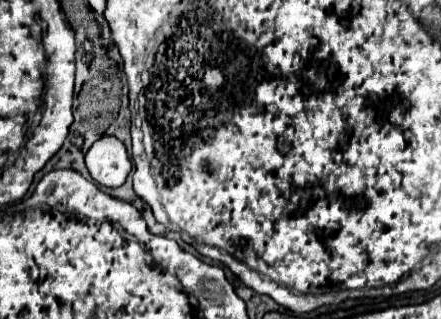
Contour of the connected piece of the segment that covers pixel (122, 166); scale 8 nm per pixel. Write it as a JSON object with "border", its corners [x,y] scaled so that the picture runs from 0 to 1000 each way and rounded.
{"border":[[[229,426],[193,489],[206,558],[234,583],[274,583],[297,533],[283,451],[261,426]]]}

